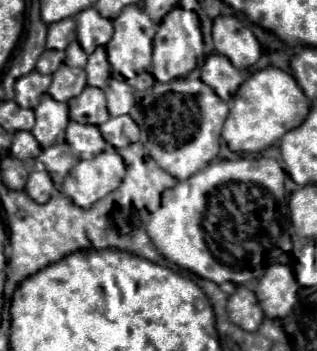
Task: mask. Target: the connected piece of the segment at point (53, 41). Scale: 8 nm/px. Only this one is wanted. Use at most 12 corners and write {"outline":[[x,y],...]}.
{"outline":[[74,19],[48,25],[46,49],[66,49],[76,39]]}

